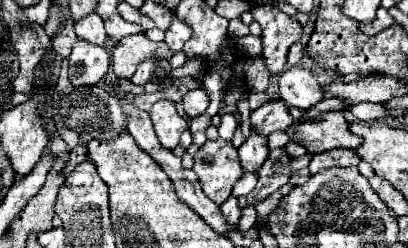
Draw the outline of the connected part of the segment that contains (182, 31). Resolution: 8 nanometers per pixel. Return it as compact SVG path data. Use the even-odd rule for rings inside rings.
M174 17L170 29L166 31L166 39L164 39L164 43L170 47L172 53L178 53L178 51L182 51L182 47L184 47L184 43L188 41L190 33L192 33L192 31L188 29L188 25L182 23L178 17Z

